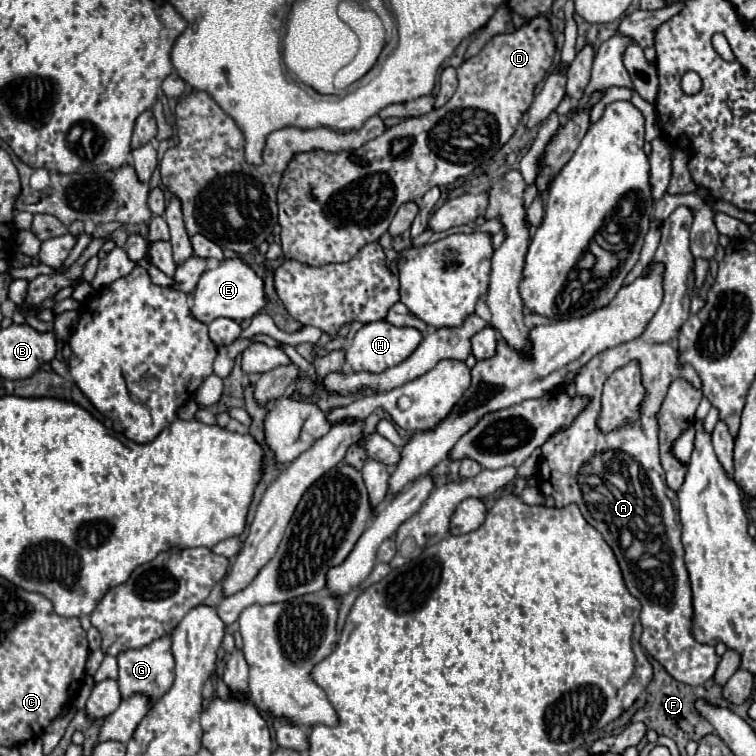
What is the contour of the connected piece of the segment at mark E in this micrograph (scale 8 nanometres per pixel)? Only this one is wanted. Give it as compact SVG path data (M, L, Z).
M238 257L226 259L216 269L204 271L200 275L200 281L192 293L192 301L194 301L194 305L190 309L192 317L206 323L206 325L218 317L246 321L246 319L252 319L266 305L264 281Z

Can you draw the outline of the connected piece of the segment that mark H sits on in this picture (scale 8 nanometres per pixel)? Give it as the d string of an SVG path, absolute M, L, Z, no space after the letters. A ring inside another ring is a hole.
M386 321L368 323L368 325L360 327L358 333L354 335L352 345L346 351L346 361L352 367L352 371L382 373L384 369L390 369L390 367L402 363L404 359L408 359L414 353L414 349L420 345L422 337L424 337L422 331L418 331L414 327L394 327L394 325L388 325Z

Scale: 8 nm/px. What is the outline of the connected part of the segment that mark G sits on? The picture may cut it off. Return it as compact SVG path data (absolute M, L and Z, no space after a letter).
M164 635L150 645L144 645L140 649L126 649L122 651L118 659L118 685L122 697L130 697L134 693L144 693L150 697L150 701L156 701L156 697L162 697L168 691L168 685L172 685L172 669L174 669L174 655L172 655L172 637Z

